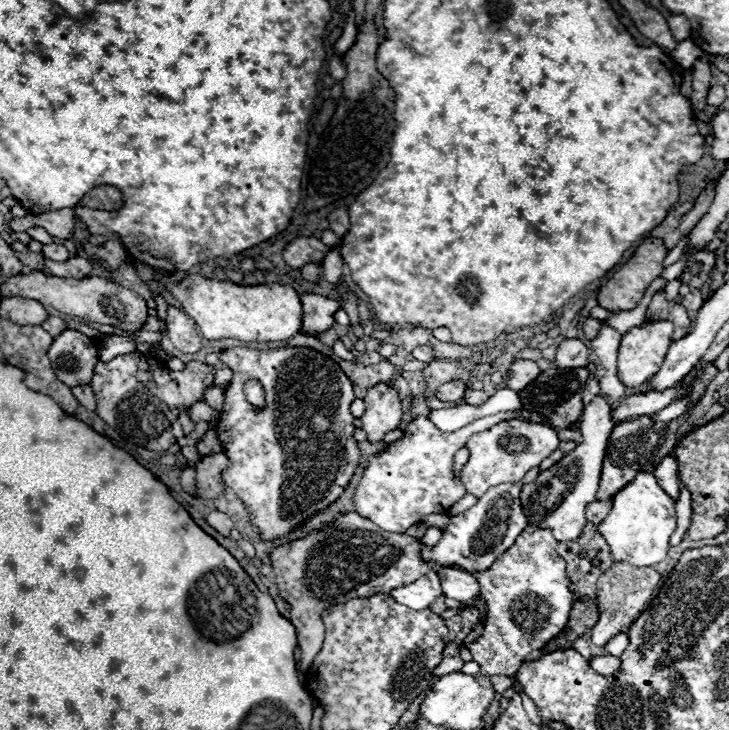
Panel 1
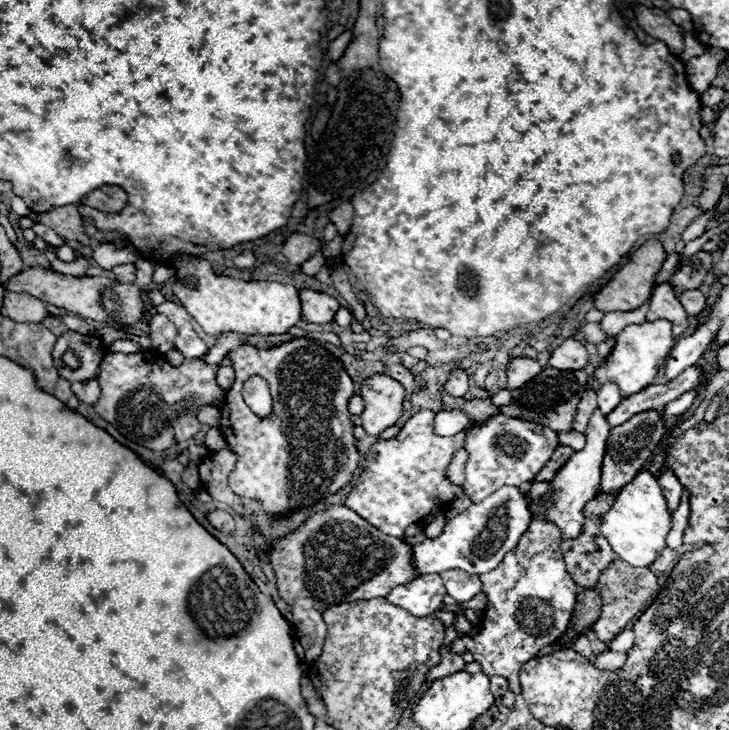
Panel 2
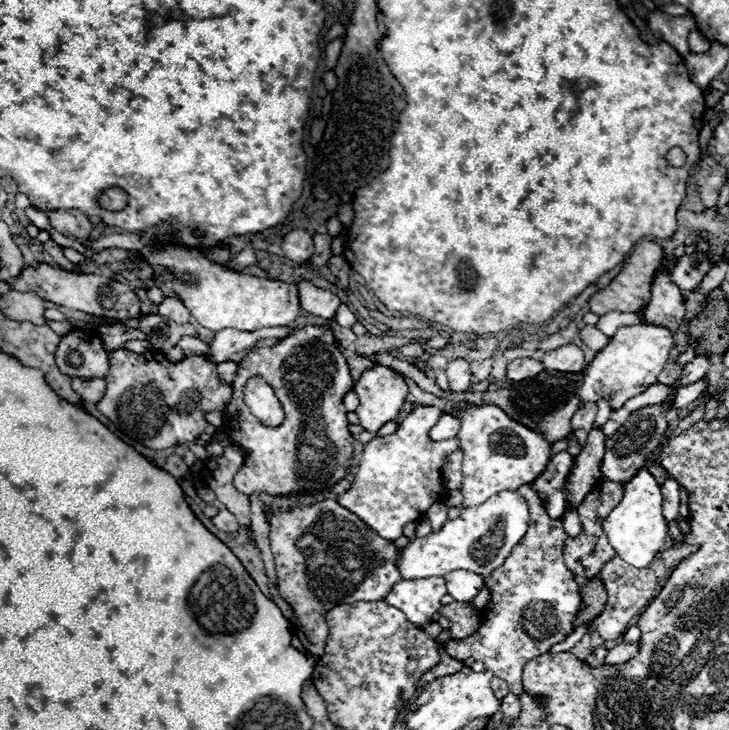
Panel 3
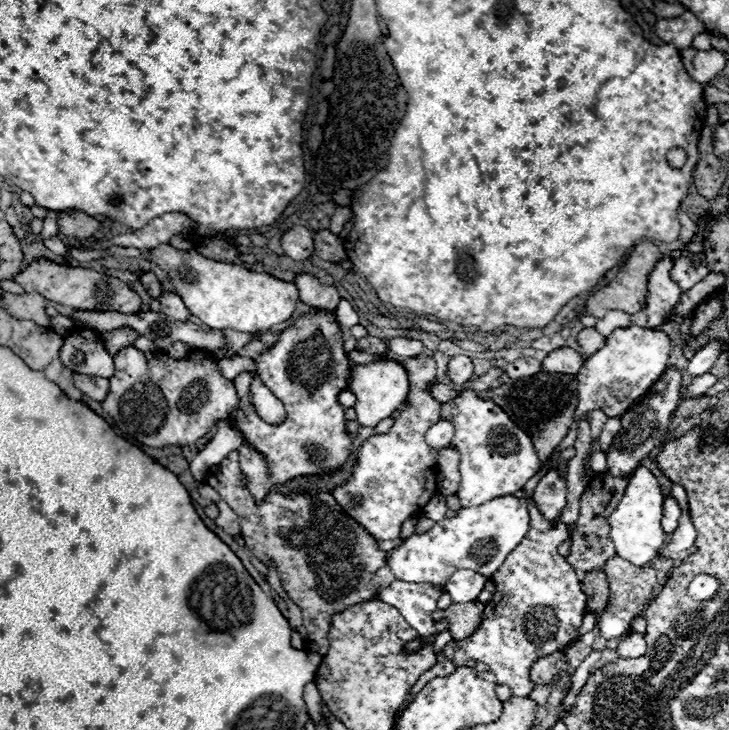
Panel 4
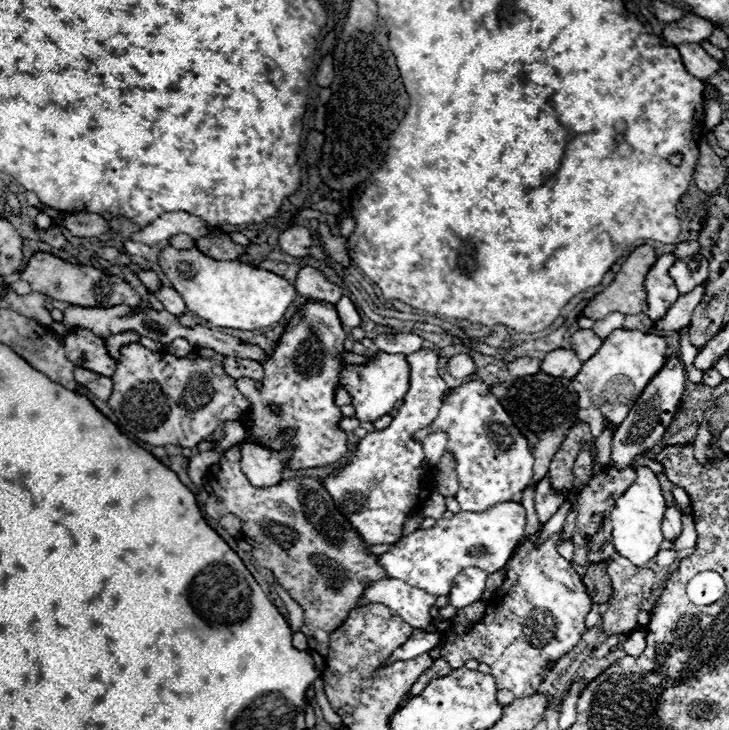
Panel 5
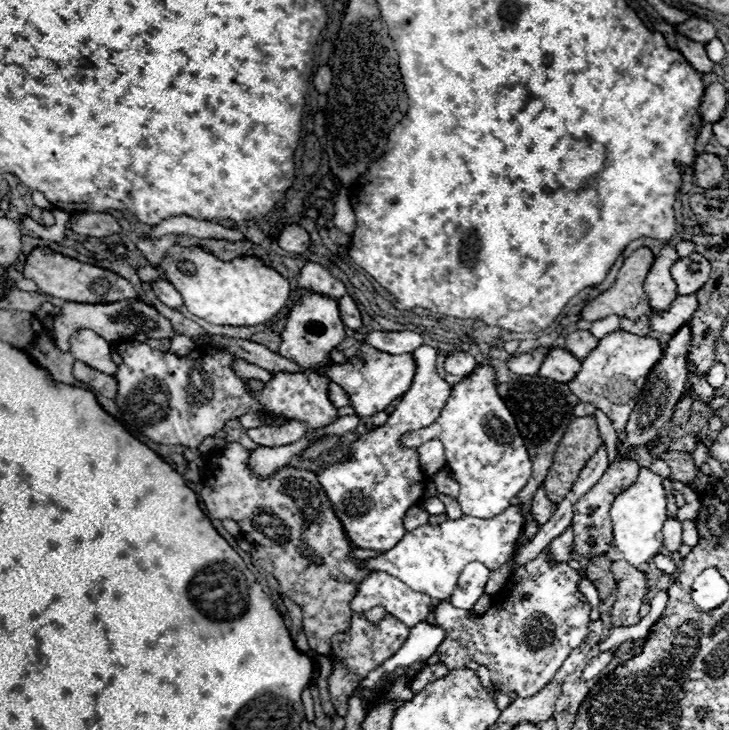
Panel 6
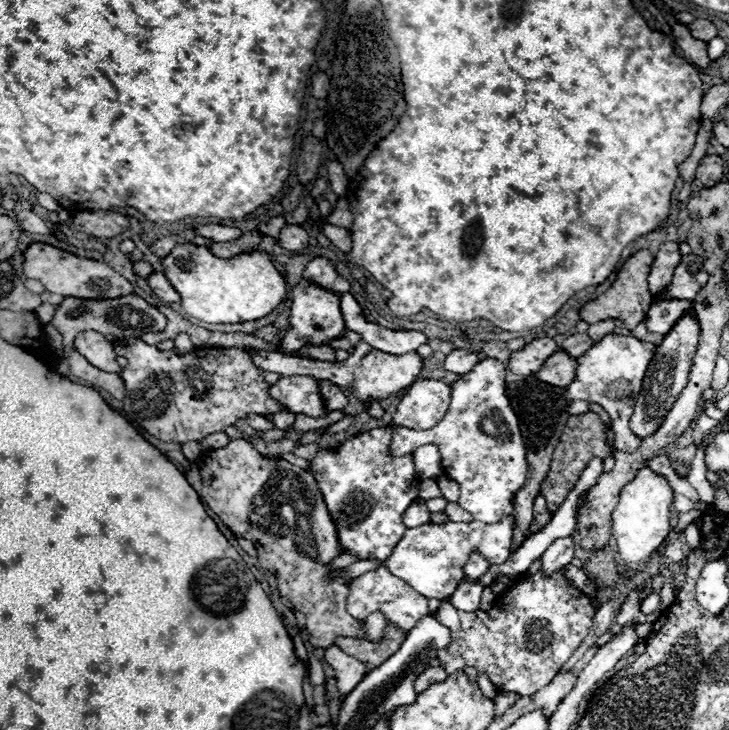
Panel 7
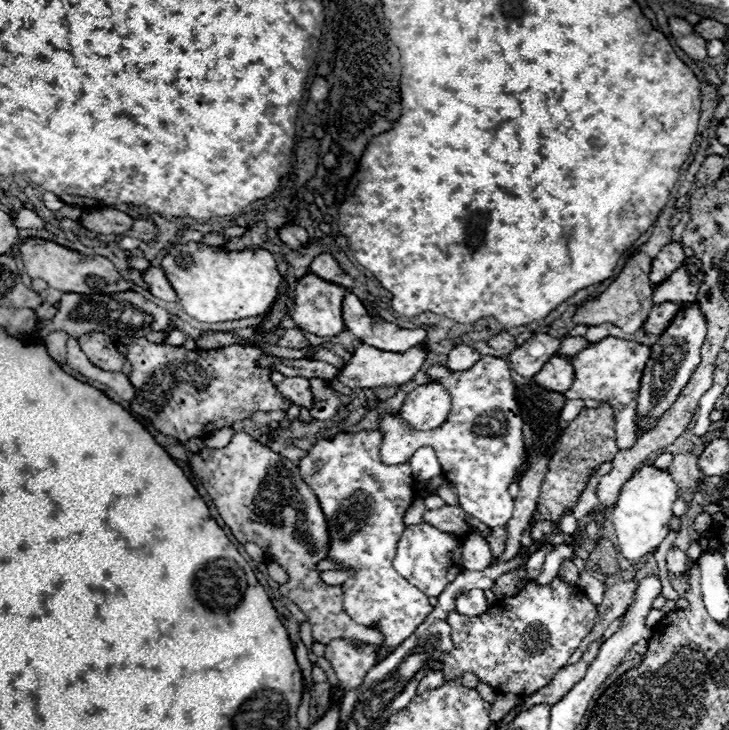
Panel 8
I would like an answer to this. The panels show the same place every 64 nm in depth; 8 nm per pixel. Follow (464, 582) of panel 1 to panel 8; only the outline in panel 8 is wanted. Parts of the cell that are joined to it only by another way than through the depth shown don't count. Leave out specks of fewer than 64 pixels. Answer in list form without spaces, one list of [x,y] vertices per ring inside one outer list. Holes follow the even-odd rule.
[[[472,536],[470,538],[470,548],[462,548],[462,560],[464,568],[468,570],[484,570],[492,564],[492,552],[490,544],[482,536]],[[472,590],[472,592],[466,592],[464,596],[460,596],[458,604],[456,604],[456,610],[464,616],[480,616],[484,612],[488,612],[488,600],[484,596],[484,590]]]

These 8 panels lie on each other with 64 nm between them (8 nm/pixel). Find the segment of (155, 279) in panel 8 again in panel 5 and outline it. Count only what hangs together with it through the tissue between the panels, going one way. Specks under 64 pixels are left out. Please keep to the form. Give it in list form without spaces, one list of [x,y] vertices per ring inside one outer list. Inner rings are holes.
[[[160,286],[154,294],[170,314],[176,314],[176,316],[178,314],[186,314],[186,304],[184,304],[182,296],[176,290],[172,290],[170,286]]]

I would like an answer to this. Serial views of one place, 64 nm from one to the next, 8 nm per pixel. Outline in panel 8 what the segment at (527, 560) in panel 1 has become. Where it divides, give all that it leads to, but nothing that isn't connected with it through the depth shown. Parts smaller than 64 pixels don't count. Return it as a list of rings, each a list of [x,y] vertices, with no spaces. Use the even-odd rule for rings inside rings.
[[[560,578],[544,588],[528,582],[516,596],[498,600],[492,612],[478,618],[460,616],[454,611],[448,616],[454,648],[450,656],[440,658],[444,680],[450,682],[464,672],[472,672],[498,694],[530,696],[566,666],[574,650],[590,634],[594,618],[596,606],[586,594]]]

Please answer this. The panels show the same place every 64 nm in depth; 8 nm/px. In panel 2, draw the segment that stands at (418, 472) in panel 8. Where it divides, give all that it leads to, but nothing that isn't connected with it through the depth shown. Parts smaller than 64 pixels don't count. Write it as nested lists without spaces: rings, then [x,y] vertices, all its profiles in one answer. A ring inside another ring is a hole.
[[[440,410],[440,412],[436,412],[434,432],[438,436],[454,436],[454,434],[458,434],[470,422],[472,422],[472,418],[466,416],[466,414],[462,414],[462,412],[446,412],[446,410]]]

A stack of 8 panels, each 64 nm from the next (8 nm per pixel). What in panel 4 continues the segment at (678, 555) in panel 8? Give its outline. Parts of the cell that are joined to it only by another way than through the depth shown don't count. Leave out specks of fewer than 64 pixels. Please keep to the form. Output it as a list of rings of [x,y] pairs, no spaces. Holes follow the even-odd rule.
[[[674,498],[664,500],[664,516],[662,516],[662,526],[666,534],[672,534],[678,528],[678,518],[680,518],[680,508]]]

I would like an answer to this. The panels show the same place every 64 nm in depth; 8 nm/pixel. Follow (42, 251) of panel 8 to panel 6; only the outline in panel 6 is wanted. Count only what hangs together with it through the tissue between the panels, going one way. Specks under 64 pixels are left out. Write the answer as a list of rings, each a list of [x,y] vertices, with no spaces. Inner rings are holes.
[[[38,246],[34,248],[24,262],[24,278],[34,280],[40,288],[40,292],[62,298],[62,300],[72,300],[72,302],[88,302],[88,304],[110,304],[116,300],[126,300],[126,298],[136,298],[134,286],[124,280],[122,276],[100,268],[92,264],[78,262],[70,256],[58,254],[50,250],[48,246]]]

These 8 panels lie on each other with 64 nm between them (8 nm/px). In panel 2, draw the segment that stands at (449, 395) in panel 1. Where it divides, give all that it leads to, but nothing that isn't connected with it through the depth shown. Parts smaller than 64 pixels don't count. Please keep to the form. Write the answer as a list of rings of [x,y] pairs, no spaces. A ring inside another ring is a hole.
[[[454,368],[450,374],[448,374],[448,382],[446,382],[446,394],[450,394],[450,396],[454,396],[454,398],[462,398],[466,392],[468,392],[468,388],[470,388],[470,376],[466,374],[466,370],[464,368]]]

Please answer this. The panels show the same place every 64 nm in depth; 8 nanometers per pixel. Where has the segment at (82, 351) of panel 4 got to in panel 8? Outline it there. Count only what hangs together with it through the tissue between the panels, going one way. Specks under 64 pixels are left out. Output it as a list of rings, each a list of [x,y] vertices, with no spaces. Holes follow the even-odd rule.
[[[90,332],[90,334],[80,336],[78,342],[94,366],[108,370],[108,372],[120,372],[122,370],[126,356],[116,350],[116,346],[112,344],[112,340],[108,336],[104,336],[100,332]]]

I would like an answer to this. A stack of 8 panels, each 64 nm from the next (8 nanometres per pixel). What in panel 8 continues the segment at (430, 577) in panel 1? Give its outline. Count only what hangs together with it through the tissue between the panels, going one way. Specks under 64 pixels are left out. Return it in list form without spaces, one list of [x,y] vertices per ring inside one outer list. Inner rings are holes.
[[[378,430],[320,438],[298,464],[302,480],[316,494],[328,522],[328,560],[342,562],[346,570],[354,568],[354,574],[342,584],[344,610],[356,624],[376,626],[384,636],[382,644],[366,644],[352,638],[336,638],[326,644],[324,658],[332,664],[346,692],[362,684],[366,672],[376,664],[378,650],[394,650],[432,612],[428,596],[392,568],[396,544],[406,528],[404,512],[414,498],[416,486],[412,484],[410,464],[388,468],[380,462],[380,442],[382,434]]]

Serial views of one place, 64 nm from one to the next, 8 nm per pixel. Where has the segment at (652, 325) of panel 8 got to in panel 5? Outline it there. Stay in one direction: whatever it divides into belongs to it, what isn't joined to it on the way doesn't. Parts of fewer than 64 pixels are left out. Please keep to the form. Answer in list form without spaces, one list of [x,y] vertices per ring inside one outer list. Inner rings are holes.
[[[702,284],[700,288],[694,288],[692,292],[688,292],[688,296],[680,296],[676,300],[676,304],[672,304],[672,308],[668,310],[668,314],[664,314],[662,320],[658,320],[654,326],[658,330],[664,330],[664,332],[678,332],[684,326],[688,326],[690,318],[692,318],[692,312],[696,310],[698,302],[702,300],[704,286],[706,284]]]

